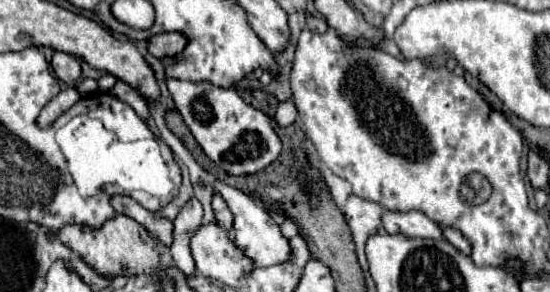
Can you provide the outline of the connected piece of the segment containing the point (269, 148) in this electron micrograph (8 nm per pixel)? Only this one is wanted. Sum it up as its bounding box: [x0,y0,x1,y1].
[165,77,281,175]

